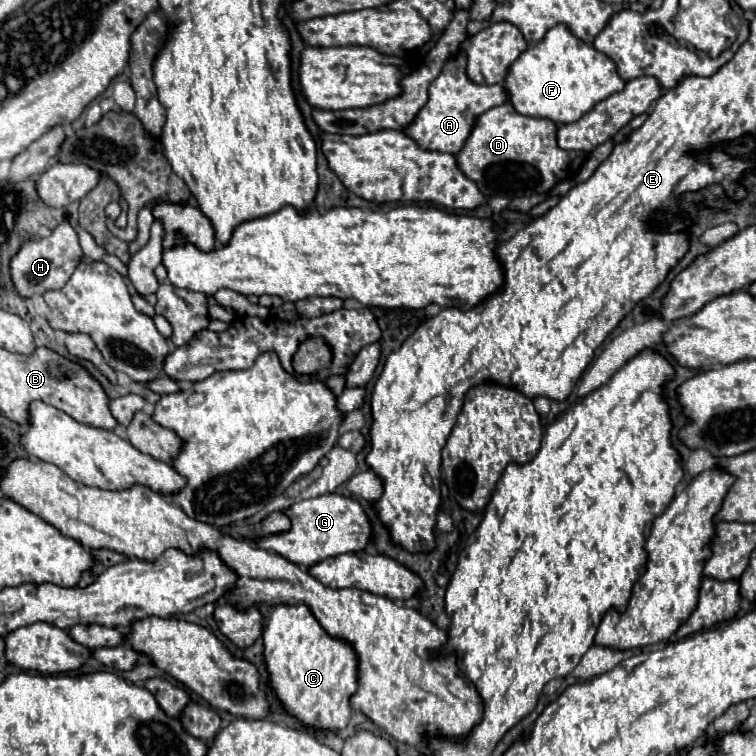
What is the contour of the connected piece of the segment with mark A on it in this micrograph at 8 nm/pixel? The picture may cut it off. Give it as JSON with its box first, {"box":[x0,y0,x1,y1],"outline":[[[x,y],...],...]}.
{"box":[404,51,508,153],"outline":[[[460,51],[458,55],[450,57],[442,69],[442,73],[432,81],[428,89],[428,103],[422,107],[418,117],[412,125],[404,129],[406,135],[414,137],[414,141],[422,149],[442,151],[442,153],[460,153],[464,143],[468,141],[476,119],[492,107],[504,105],[508,95],[500,91],[500,85],[478,85],[468,79],[466,75],[466,53]]]}

